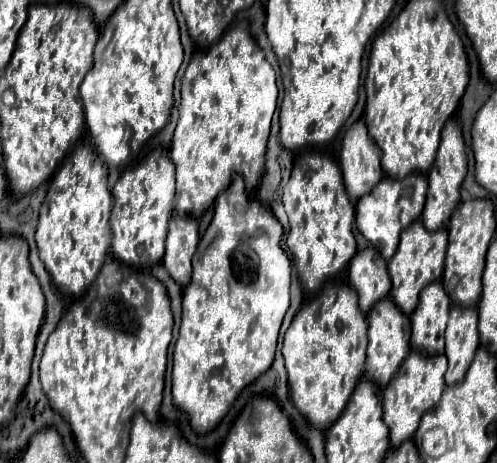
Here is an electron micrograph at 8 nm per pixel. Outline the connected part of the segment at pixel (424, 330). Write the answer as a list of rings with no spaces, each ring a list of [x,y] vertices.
[[[440,280],[428,284],[420,292],[420,302],[410,314],[412,340],[416,350],[436,354],[444,350],[444,330],[450,312],[450,298]]]

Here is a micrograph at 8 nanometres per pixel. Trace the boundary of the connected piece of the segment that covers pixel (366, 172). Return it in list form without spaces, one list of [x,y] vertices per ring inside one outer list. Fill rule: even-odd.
[[[364,118],[354,122],[346,130],[340,148],[340,164],[344,184],[352,200],[368,194],[374,184],[384,176],[380,166],[380,150],[370,138]]]

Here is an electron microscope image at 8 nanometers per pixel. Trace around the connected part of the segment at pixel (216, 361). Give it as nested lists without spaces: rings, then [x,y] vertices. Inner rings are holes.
[[[236,176],[216,198],[212,222],[192,258],[192,278],[184,288],[182,324],[172,366],[174,404],[190,414],[190,426],[200,434],[210,432],[224,418],[240,390],[266,372],[274,360],[280,324],[290,306],[292,276],[292,260],[280,244],[282,234],[282,224],[274,212],[250,196],[242,176]]]

